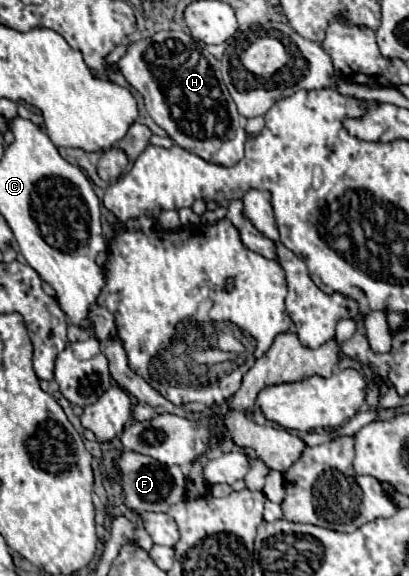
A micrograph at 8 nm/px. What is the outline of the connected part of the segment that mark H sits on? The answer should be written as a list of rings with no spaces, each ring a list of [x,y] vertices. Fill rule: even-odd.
[[[162,31],[144,41],[130,43],[128,53],[118,61],[118,69],[122,71],[124,79],[144,97],[146,111],[150,113],[154,123],[160,125],[176,145],[196,153],[204,161],[210,161],[222,167],[232,167],[244,157],[246,131],[240,125],[240,115],[236,111],[232,97],[228,95],[228,91],[224,95],[226,87],[220,75],[220,61],[214,59],[208,53],[208,49],[202,43],[194,41],[188,33]]]

